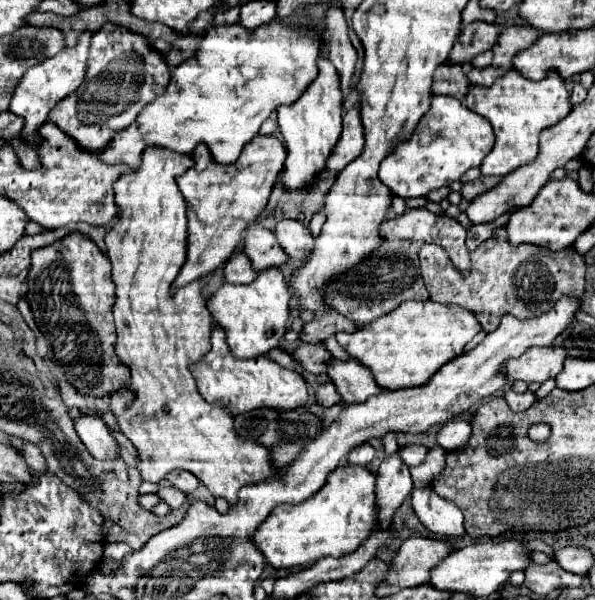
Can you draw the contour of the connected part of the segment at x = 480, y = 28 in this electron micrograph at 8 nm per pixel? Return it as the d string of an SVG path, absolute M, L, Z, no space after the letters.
M473 22L463 28L463 34L459 34L451 54L449 62L471 62L475 56L487 52L493 48L501 34L501 26L497 22Z

